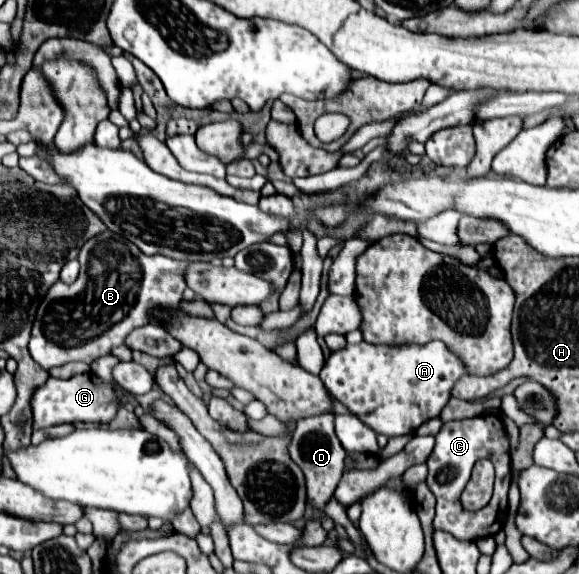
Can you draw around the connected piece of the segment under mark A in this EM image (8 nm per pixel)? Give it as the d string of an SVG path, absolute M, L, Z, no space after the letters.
M438 340L424 346L374 346L360 342L332 352L320 372L320 380L358 420L376 434L390 438L412 434L418 426L436 418L450 400L454 382L464 374L466 366Z

